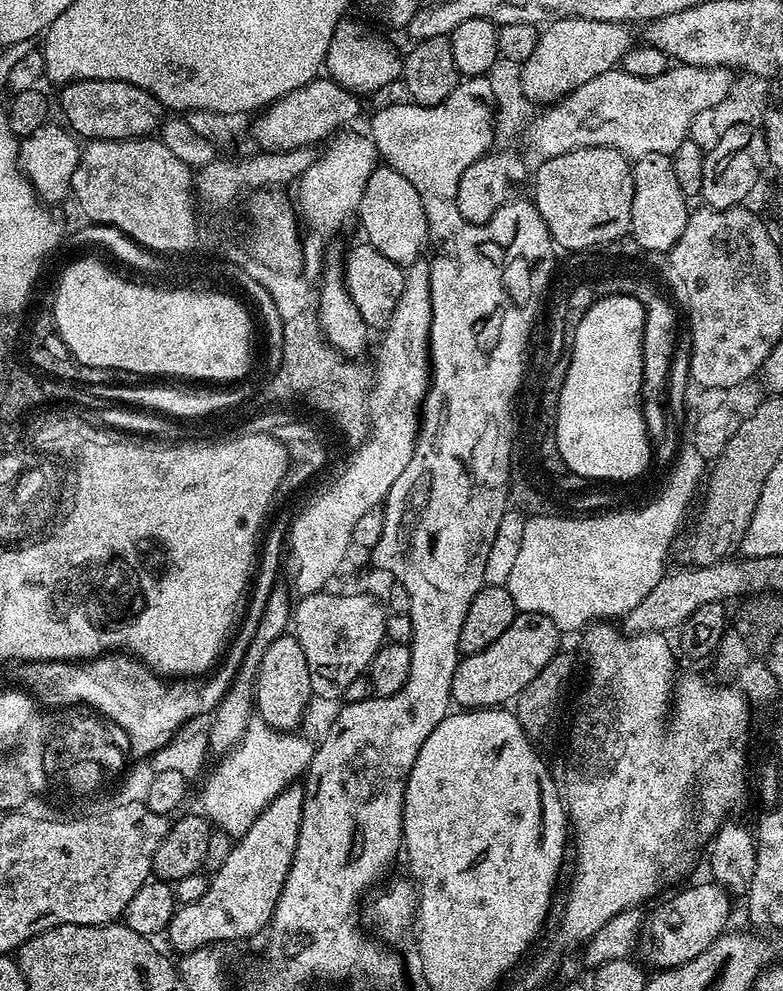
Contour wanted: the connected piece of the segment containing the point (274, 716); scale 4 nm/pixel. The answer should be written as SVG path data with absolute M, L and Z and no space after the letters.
M285 634L270 642L254 681L255 715L276 731L288 734L299 726L308 703L313 703L313 700L310 666L306 666L306 654L302 654L302 646L295 635Z

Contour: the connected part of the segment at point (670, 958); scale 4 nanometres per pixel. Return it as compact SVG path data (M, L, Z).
M715 882L708 884L696 884L693 888L688 888L685 892L680 892L677 896L669 898L665 904L660 904L652 912L652 917L646 920L646 940L648 936L648 960L660 970L667 970L678 966L682 962L690 962L690 958L698 958L702 950L706 950L714 941L723 936L729 927L728 915L732 912L732 904L729 893L721 885Z

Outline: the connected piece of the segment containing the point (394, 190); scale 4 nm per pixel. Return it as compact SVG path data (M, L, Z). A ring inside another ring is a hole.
M387 166L376 167L366 182L358 213L358 225L364 231L363 239L374 246L374 250L382 250L390 262L407 266L414 260L421 259L424 243L429 243L426 210L422 206L422 198L418 198L418 190L398 170Z

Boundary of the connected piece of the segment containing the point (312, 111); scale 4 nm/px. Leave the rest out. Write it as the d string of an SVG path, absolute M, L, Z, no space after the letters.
M331 78L306 82L306 86L298 86L298 90L290 90L290 94L267 105L251 121L250 133L256 139L255 147L265 152L285 152L319 145L319 140L327 141L334 133L351 125L351 120L359 118L360 101L361 97L357 93Z

